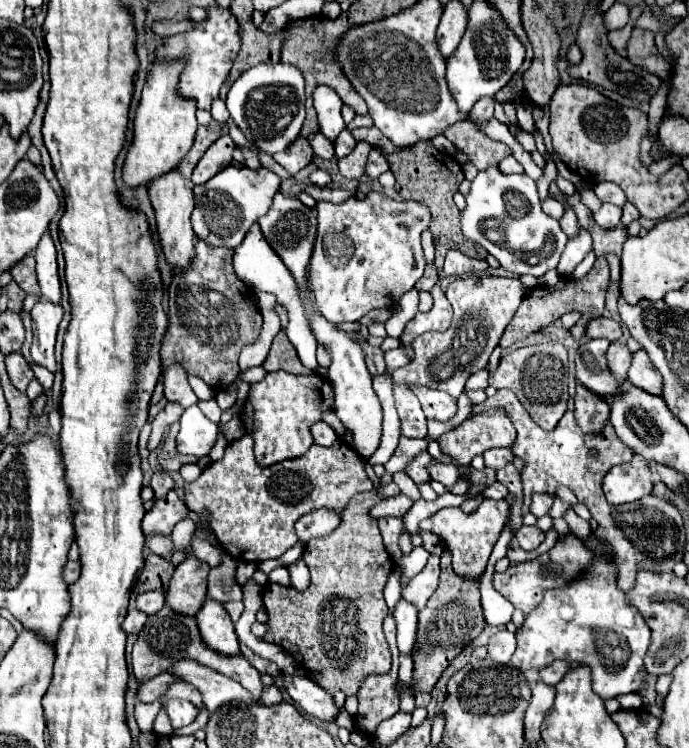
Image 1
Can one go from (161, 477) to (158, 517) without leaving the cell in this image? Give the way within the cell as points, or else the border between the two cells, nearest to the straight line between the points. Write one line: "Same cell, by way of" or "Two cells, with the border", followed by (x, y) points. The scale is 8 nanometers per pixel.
Two cells, with the border (154, 500), (161, 500), (161, 498), (167, 496), (167, 494), (173, 489)

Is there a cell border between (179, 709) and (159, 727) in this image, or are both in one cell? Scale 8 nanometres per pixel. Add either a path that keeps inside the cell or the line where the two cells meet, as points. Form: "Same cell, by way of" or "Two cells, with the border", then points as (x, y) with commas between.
Two cells, with the border (162, 711), (165, 711), (167, 713), (171, 726), (174, 729)

